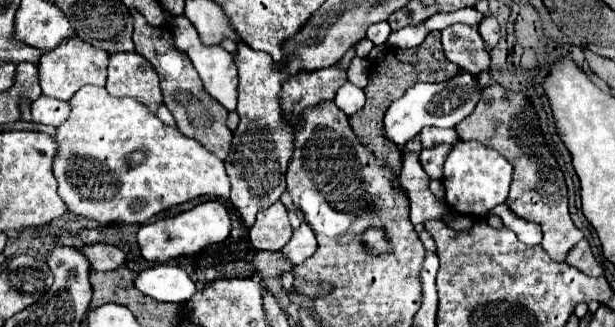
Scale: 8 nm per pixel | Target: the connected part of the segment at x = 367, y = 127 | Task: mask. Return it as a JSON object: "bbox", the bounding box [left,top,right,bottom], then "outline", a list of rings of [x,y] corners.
{"bbox":[349,31,459,175],"outline":[[[433,31],[429,33],[429,37],[419,45],[415,47],[413,51],[403,51],[403,53],[397,53],[397,51],[389,51],[383,61],[379,63],[373,63],[371,69],[369,69],[369,83],[367,87],[363,89],[365,91],[365,97],[367,97],[367,103],[361,111],[357,111],[355,115],[349,117],[349,123],[355,131],[357,137],[361,137],[361,141],[379,157],[383,159],[385,163],[389,163],[395,171],[395,175],[399,175],[401,171],[401,157],[399,157],[399,149],[397,145],[393,145],[387,137],[385,137],[385,131],[383,131],[383,115],[387,111],[387,107],[399,99],[407,87],[415,85],[417,81],[429,81],[429,83],[439,83],[439,81],[447,81],[451,77],[455,77],[459,73],[459,67],[453,65],[451,61],[447,61],[447,57],[443,55],[443,47],[441,47],[441,33],[439,31]]]}

